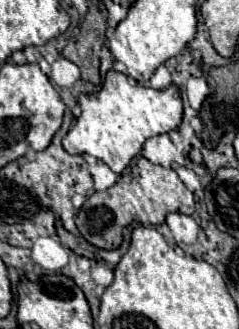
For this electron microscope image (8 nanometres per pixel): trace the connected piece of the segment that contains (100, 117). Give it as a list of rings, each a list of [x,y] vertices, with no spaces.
[[[113,69],[105,75],[101,91],[79,95],[79,107],[81,117],[65,135],[63,147],[73,155],[93,155],[101,159],[117,175],[121,175],[131,159],[141,153],[141,147],[149,137],[177,129],[183,119],[183,99],[175,85],[157,91],[135,83],[125,73]]]

